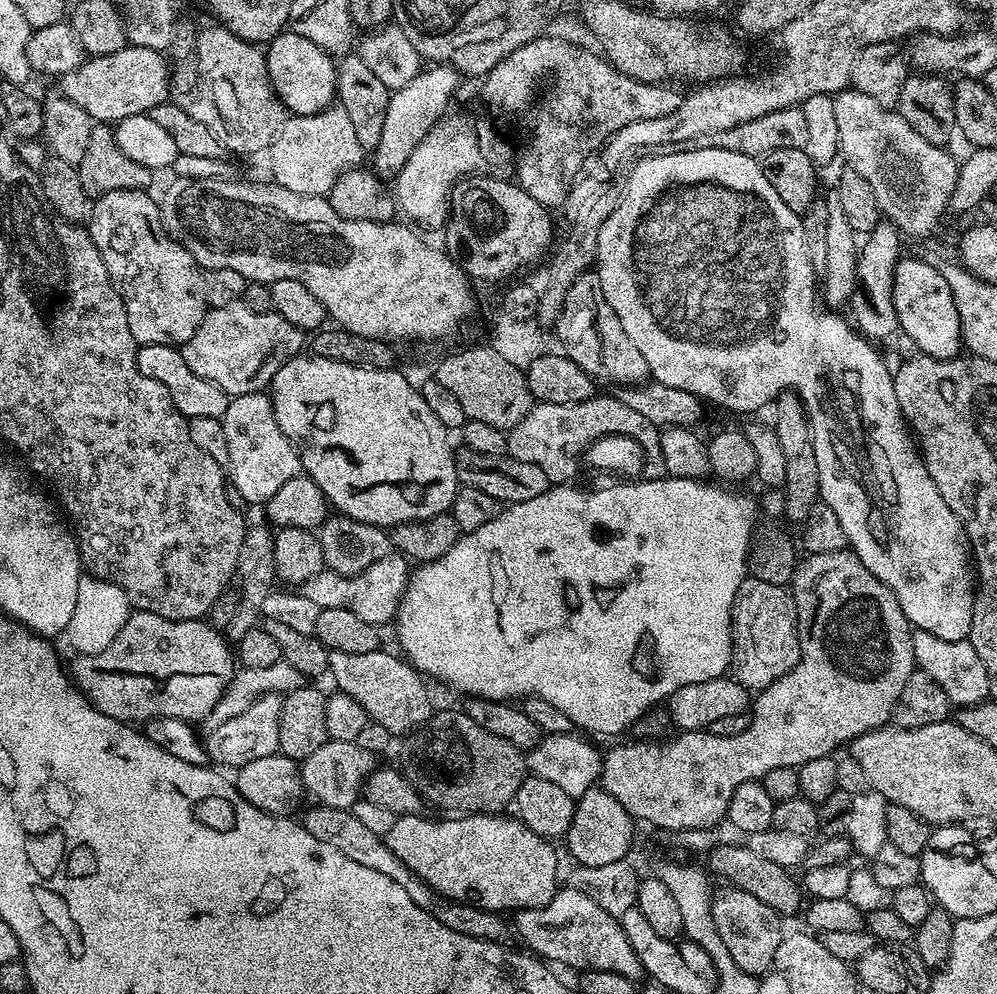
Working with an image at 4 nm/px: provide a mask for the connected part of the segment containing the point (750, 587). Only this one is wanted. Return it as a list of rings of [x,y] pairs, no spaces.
[[[745,578],[732,603],[731,675],[749,690],[768,688],[800,661],[796,603],[783,584]]]

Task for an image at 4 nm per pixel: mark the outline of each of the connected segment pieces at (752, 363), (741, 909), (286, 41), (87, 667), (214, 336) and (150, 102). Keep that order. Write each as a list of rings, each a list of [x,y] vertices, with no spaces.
[[[699,148],[689,152],[664,150],[659,154],[645,156],[648,156],[645,160],[635,161],[636,169],[629,174],[628,185],[625,186],[620,201],[612,204],[612,213],[608,215],[606,222],[602,222],[602,230],[598,230],[594,271],[596,277],[600,279],[602,294],[606,294],[610,310],[618,314],[622,330],[626,330],[630,342],[634,342],[642,358],[646,358],[651,379],[657,384],[686,390],[709,405],[717,404],[718,407],[729,408],[732,412],[756,412],[767,404],[768,408],[776,397],[784,392],[789,390],[798,392],[804,400],[813,432],[814,454],[819,476],[819,499],[821,503],[830,506],[830,510],[837,515],[838,522],[841,523],[848,539],[848,548],[855,552],[862,566],[866,566],[866,570],[870,570],[874,578],[881,580],[895,594],[898,606],[902,606],[902,614],[906,614],[913,629],[921,628],[930,634],[938,634],[938,638],[946,638],[950,642],[967,640],[976,594],[974,557],[970,551],[968,535],[964,533],[964,523],[956,517],[954,510],[950,510],[950,506],[946,506],[942,494],[938,494],[938,486],[934,486],[934,478],[930,478],[926,470],[924,457],[918,451],[913,433],[905,424],[904,415],[898,406],[898,394],[894,394],[893,369],[891,367],[888,369],[883,358],[876,352],[877,345],[861,336],[847,319],[844,321],[840,317],[840,314],[825,310],[823,307],[820,309],[816,305],[818,277],[811,269],[801,217],[790,211],[786,202],[778,198],[778,194],[774,194],[774,186],[766,182],[766,174],[757,157],[717,148]]]
[[[728,886],[723,890],[720,897],[712,900],[712,917],[726,950],[730,950],[730,956],[746,974],[759,978],[765,972],[773,971],[775,954],[786,935],[786,928],[780,925],[780,913],[741,888]]]
[[[290,30],[278,33],[275,38],[268,41],[264,61],[274,90],[291,115],[318,114],[337,99],[337,61],[318,46],[314,46],[314,42],[302,38],[302,34],[294,34]]]
[[[139,610],[129,615],[126,626],[118,630],[118,638],[114,638],[114,642],[110,642],[106,650],[98,650],[98,654],[85,656],[76,654],[73,657],[70,675],[79,692],[102,714],[125,722],[143,722],[150,718],[202,722],[214,708],[214,702],[222,698],[226,686],[230,686],[232,675],[238,667],[233,649],[222,635],[221,629],[212,627],[203,619],[167,620],[158,614]]]
[[[243,302],[228,304],[225,308],[212,308],[205,311],[198,330],[194,330],[194,338],[190,338],[180,348],[182,358],[198,378],[206,378],[206,382],[214,382],[229,398],[242,394],[264,392],[271,385],[274,374],[291,358],[301,355],[306,344],[306,334],[298,326],[290,326],[286,318],[277,312],[255,313],[248,310]]]
[[[128,44],[114,54],[85,59],[79,68],[59,77],[58,91],[86,110],[93,122],[119,122],[131,115],[149,113],[152,107],[165,103],[169,99],[168,76],[170,64],[164,52]]]

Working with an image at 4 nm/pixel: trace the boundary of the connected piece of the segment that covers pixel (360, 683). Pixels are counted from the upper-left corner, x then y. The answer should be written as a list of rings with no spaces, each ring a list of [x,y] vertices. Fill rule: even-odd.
[[[385,650],[370,654],[328,653],[328,672],[339,691],[350,694],[362,710],[366,710],[369,721],[386,726],[394,734],[411,734],[433,715],[432,700],[428,697],[429,685],[407,659],[391,656]]]

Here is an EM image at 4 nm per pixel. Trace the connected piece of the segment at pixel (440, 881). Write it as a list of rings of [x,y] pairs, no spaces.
[[[424,814],[419,816],[397,816],[394,826],[390,826],[386,843],[388,849],[393,852],[419,880],[431,886],[433,893],[435,893],[437,897],[461,904],[470,904],[484,909],[485,912],[498,912],[501,914],[508,914],[508,911],[511,913],[513,910],[522,908],[546,906],[546,902],[550,902],[550,898],[554,898],[554,894],[558,891],[558,883],[556,884],[556,852],[548,845],[551,843],[549,843],[545,837],[534,834],[534,830],[530,830],[519,818],[509,816],[510,817],[508,817],[508,814],[464,814],[459,818],[444,818],[448,820],[427,820],[427,815]]]

